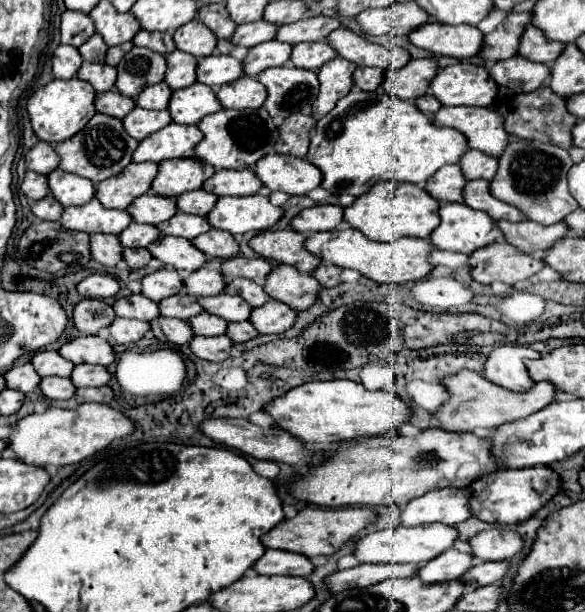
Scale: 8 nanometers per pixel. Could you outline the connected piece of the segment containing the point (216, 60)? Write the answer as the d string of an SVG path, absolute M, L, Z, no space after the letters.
M207 55L197 63L197 81L209 87L221 87L243 77L243 63L231 55Z

